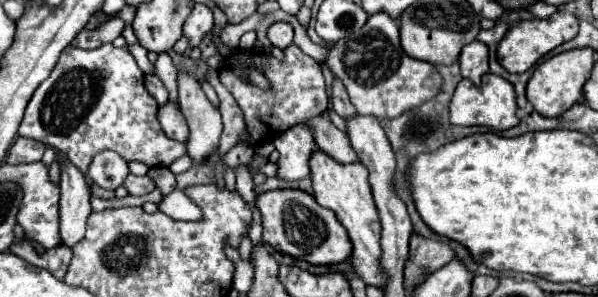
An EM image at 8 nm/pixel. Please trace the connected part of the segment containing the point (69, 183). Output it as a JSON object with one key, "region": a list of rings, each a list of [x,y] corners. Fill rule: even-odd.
{"region":[[[58,151],[58,157],[62,161],[62,177],[60,177],[60,245],[74,247],[80,239],[84,239],[86,231],[86,219],[92,211],[90,207],[90,189],[86,183],[86,177],[78,167],[70,163],[70,159],[64,157],[62,151]]]}

